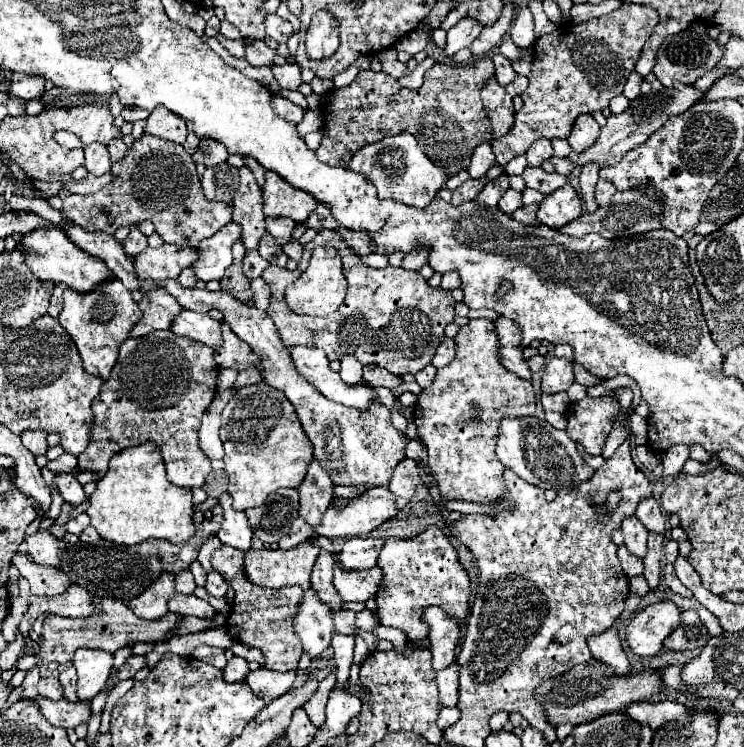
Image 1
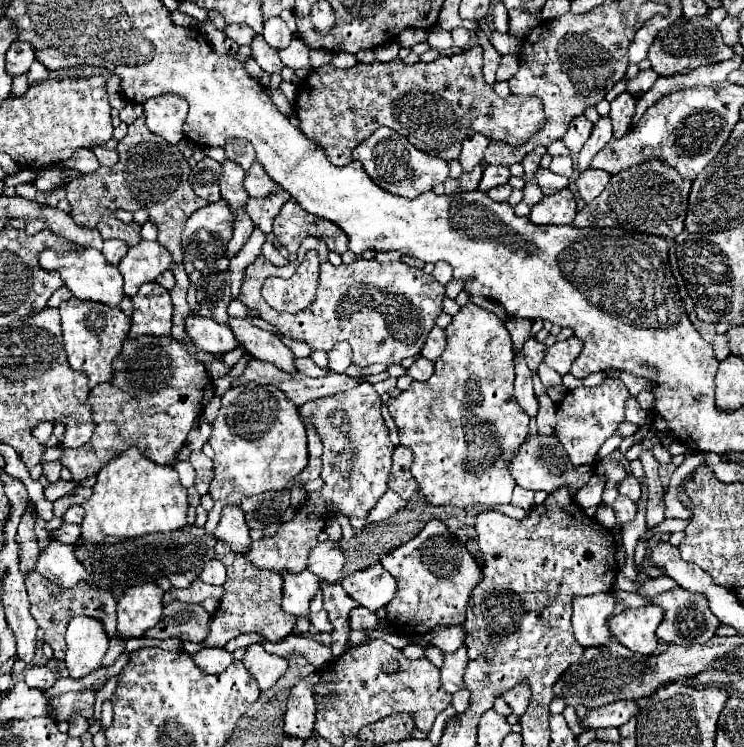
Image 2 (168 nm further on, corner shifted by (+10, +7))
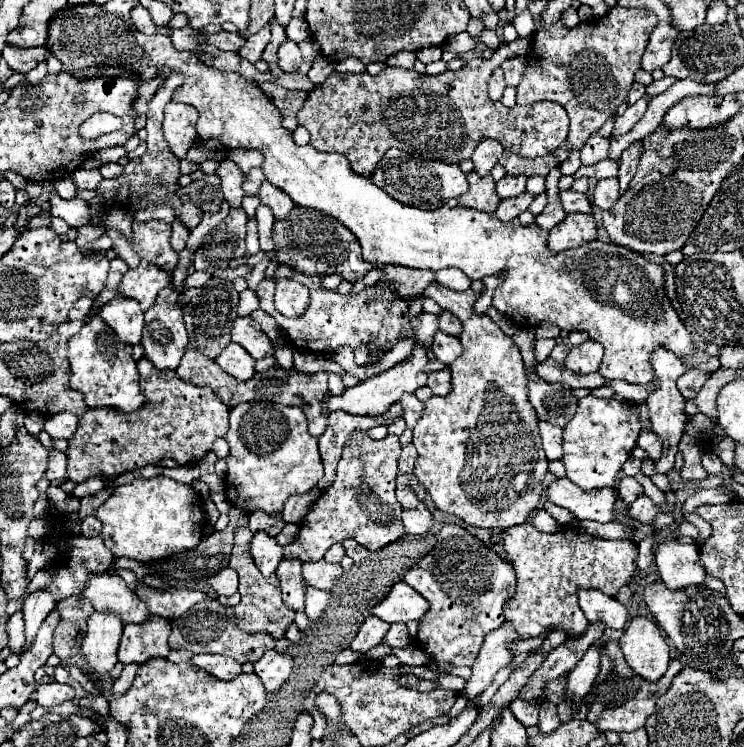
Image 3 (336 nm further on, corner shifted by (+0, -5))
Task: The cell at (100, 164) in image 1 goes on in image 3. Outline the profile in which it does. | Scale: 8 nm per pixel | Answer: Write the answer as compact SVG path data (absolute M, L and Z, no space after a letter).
M79 168L79 170L71 176L71 180L73 180L73 184L75 184L77 188L81 188L81 190L95 190L97 184L103 180L103 176L99 174L97 168L93 168L93 170Z

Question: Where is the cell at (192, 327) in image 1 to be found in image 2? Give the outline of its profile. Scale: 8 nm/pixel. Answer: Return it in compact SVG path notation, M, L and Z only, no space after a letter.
M195 314L185 318L185 334L199 350L209 354L225 354L237 346L235 336L227 324L217 324L211 318L201 318Z

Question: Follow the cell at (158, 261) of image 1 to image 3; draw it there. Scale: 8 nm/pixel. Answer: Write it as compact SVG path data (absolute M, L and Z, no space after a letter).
M143 260L143 264L123 276L117 294L137 300L145 312L155 304L157 292L165 286L169 286L169 274Z

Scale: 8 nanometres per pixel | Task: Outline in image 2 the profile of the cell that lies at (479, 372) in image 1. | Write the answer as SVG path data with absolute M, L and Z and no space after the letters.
M465 304L445 328L447 348L435 360L435 372L425 382L413 382L399 398L389 398L389 412L399 430L403 446L411 448L411 474L419 482L429 504L451 504L465 508L469 504L493 506L509 504L515 480L507 470L507 460L527 438L529 416L513 396L513 344L505 324L475 304Z

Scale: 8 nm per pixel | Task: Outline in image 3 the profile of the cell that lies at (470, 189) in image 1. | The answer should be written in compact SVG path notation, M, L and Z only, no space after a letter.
M471 172L467 178L471 188L459 198L459 204L481 212L495 212L499 204L499 196L495 192L495 180L491 176L477 176L475 172Z

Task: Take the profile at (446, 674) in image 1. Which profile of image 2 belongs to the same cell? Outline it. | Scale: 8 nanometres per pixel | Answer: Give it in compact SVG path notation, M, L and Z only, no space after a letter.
M459 648L453 654L445 654L443 666L439 668L441 672L441 686L445 692L455 694L457 690L463 688L463 672L465 672L465 664L467 664L467 650Z

